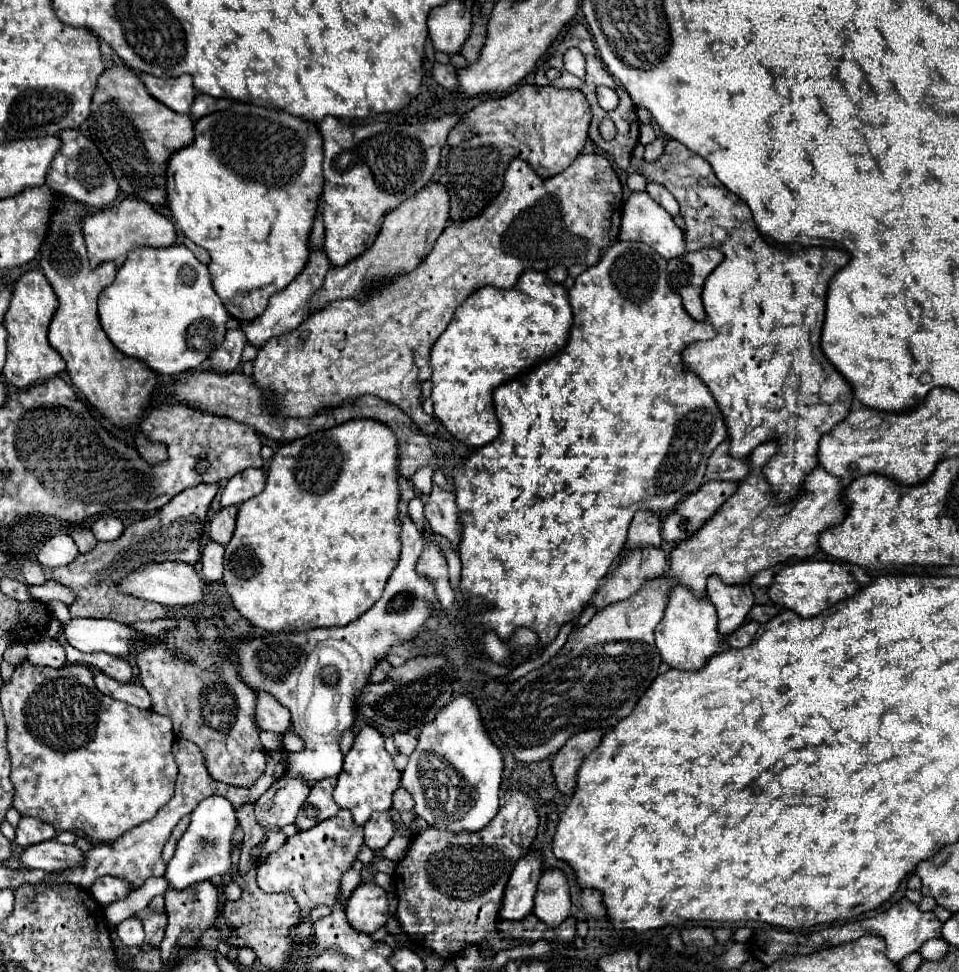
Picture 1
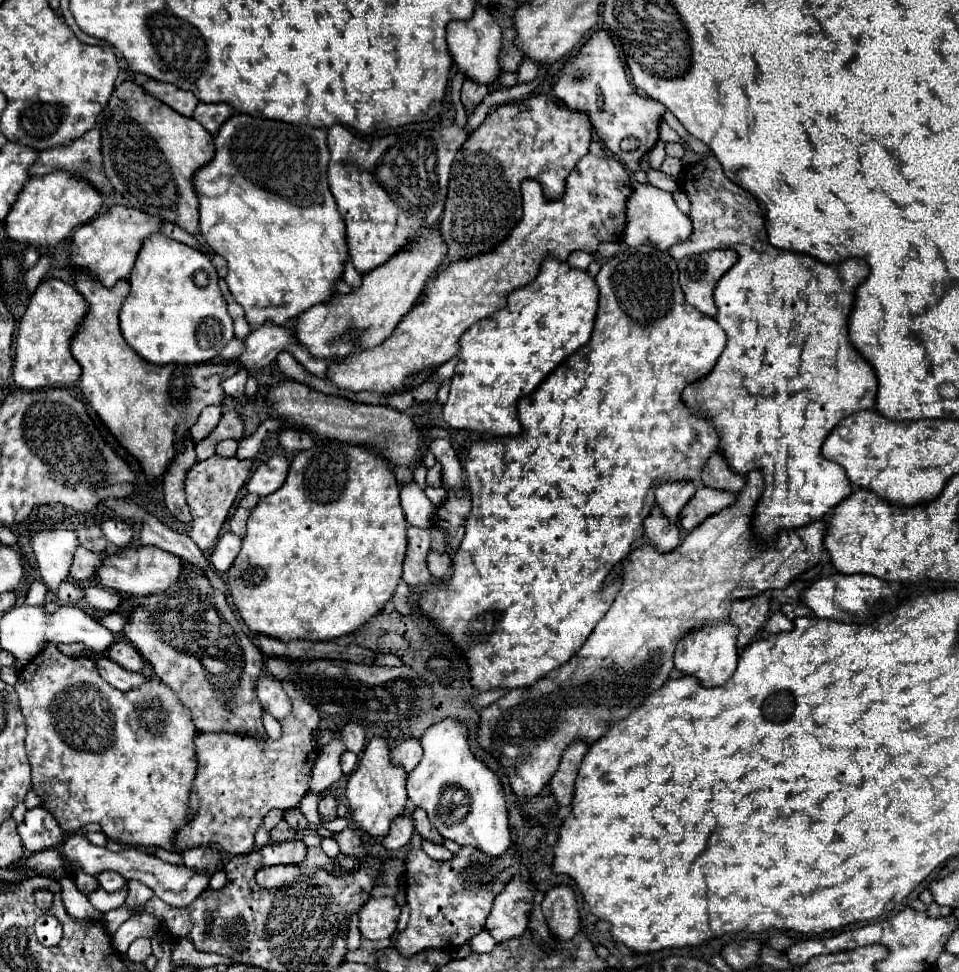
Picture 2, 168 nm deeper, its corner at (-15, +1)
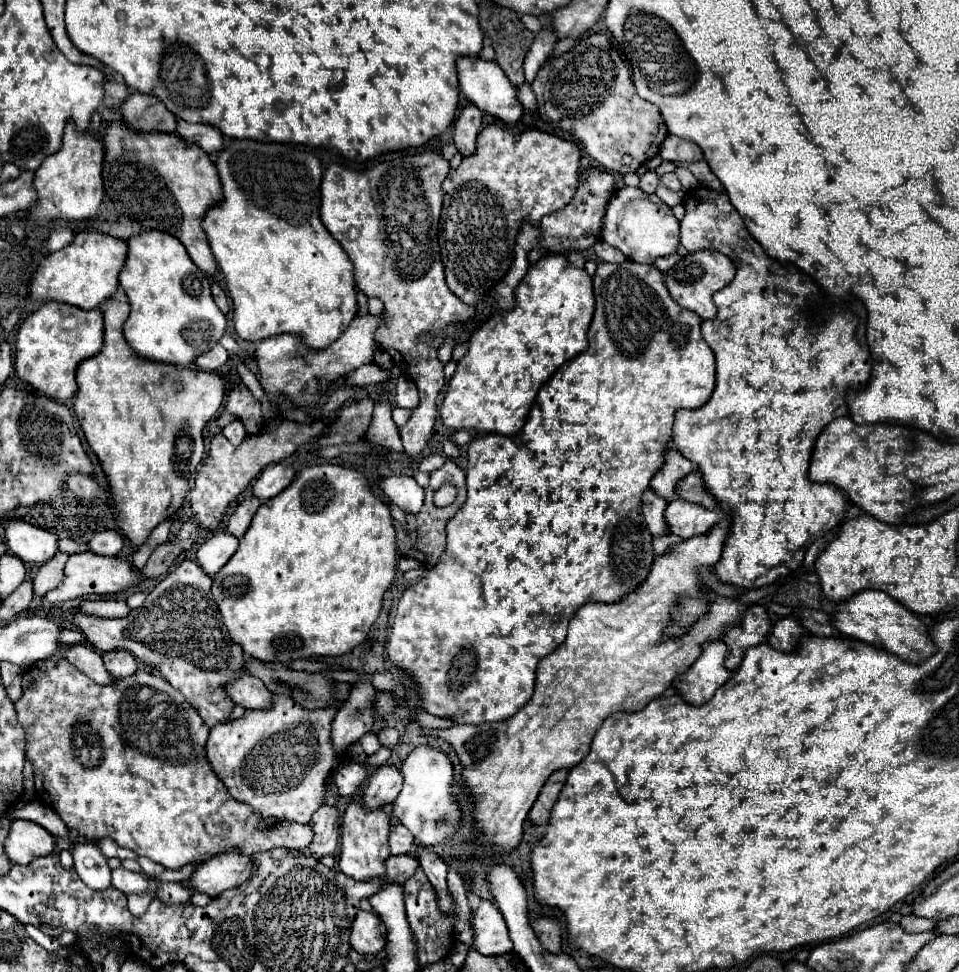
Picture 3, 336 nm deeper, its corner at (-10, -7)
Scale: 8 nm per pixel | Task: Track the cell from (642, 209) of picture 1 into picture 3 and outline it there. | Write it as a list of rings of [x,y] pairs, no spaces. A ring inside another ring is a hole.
[[[623,186],[611,196],[607,204],[601,238],[619,248],[629,260],[653,264],[659,256],[675,254],[679,246],[679,222],[675,220],[671,208],[663,204],[655,194],[645,194],[641,188]]]

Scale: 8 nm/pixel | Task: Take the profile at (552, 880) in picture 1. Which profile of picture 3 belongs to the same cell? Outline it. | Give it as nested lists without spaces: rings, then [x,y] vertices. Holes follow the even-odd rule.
[[[537,918],[531,920],[533,932],[539,936],[541,946],[549,954],[559,954],[561,952],[561,928],[553,918]]]

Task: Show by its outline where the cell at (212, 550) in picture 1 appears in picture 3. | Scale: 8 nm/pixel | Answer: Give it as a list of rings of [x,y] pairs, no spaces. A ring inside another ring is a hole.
[[[215,532],[209,540],[205,540],[197,550],[197,564],[209,576],[217,574],[227,560],[235,554],[239,540],[229,532]]]

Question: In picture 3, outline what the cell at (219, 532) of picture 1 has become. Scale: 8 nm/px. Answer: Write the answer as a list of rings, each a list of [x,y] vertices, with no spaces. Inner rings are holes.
[[[255,496],[245,498],[245,500],[235,508],[235,512],[231,514],[231,518],[229,518],[229,522],[227,522],[227,530],[229,530],[235,538],[241,538],[241,536],[247,532],[247,528],[249,528],[249,524],[251,524],[251,518],[253,518],[253,514],[257,512],[259,506],[261,506],[261,500],[259,500],[259,498],[255,498]]]

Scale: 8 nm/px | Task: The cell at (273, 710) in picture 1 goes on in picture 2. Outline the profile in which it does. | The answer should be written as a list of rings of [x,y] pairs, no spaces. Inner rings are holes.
[[[260,678],[256,682],[256,690],[258,690],[258,700],[262,704],[262,708],[266,712],[270,712],[276,720],[288,718],[292,714],[292,702],[288,698],[288,694],[284,692],[280,680],[276,678]]]

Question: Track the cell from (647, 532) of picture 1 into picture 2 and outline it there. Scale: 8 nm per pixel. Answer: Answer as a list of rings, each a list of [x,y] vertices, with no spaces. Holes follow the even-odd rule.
[[[660,484],[660,488],[656,488],[656,506],[662,510],[668,522],[678,524],[680,510],[688,504],[694,492],[696,484]]]

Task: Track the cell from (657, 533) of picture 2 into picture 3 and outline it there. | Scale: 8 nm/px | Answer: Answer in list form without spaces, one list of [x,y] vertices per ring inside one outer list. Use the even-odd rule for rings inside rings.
[[[647,488],[647,492],[643,492],[641,510],[643,510],[643,518],[647,522],[647,528],[653,536],[665,536],[667,534],[667,524],[663,518],[665,508],[667,508],[667,500],[663,496],[655,494],[651,488]]]

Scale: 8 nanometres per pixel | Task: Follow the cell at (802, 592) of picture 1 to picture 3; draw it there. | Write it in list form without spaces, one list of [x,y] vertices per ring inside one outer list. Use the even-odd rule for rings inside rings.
[[[863,590],[855,598],[841,602],[841,610],[833,616],[833,626],[841,630],[841,634],[845,636],[883,648],[899,656],[901,660],[907,660],[909,664],[919,664],[937,652],[929,628],[915,614],[911,614],[903,604],[899,604],[897,600],[893,600],[891,596],[879,590]]]

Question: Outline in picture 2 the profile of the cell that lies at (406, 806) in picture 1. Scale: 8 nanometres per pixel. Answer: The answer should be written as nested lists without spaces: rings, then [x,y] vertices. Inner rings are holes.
[[[414,808],[412,810],[412,820],[414,820],[414,826],[416,826],[416,830],[422,834],[422,838],[426,838],[426,840],[434,840],[434,842],[442,842],[442,836],[436,832],[436,828],[428,822],[428,816],[426,816],[426,812],[422,810],[422,808]]]

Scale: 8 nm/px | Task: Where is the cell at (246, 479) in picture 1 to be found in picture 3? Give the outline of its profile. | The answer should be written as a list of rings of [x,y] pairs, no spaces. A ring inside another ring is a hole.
[[[271,464],[263,470],[263,474],[253,484],[253,494],[259,500],[267,500],[283,492],[295,478],[295,468],[285,464]]]

